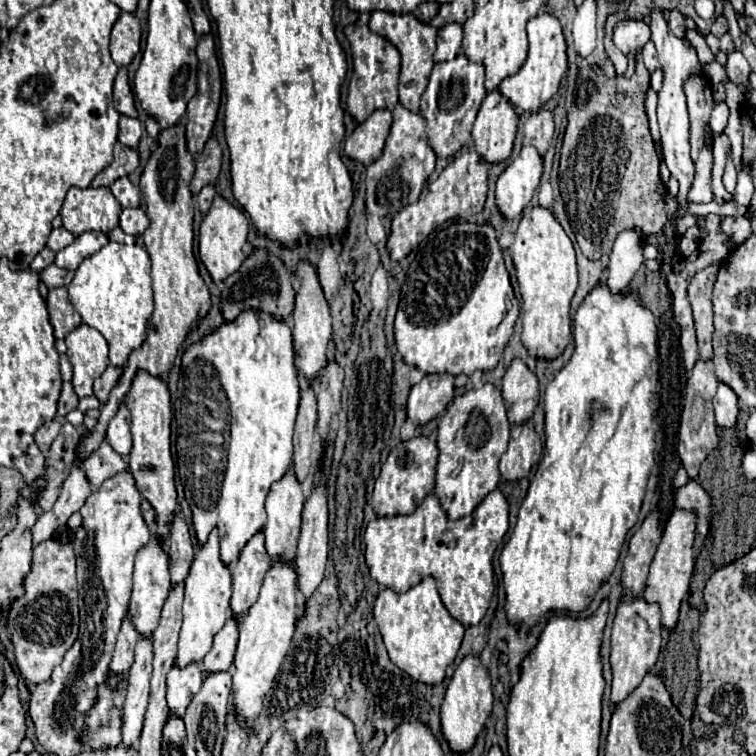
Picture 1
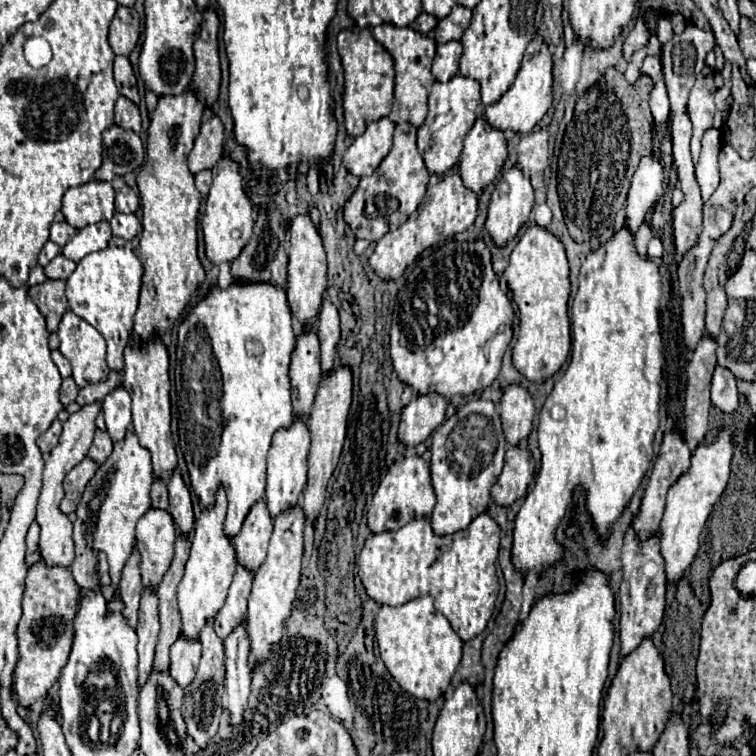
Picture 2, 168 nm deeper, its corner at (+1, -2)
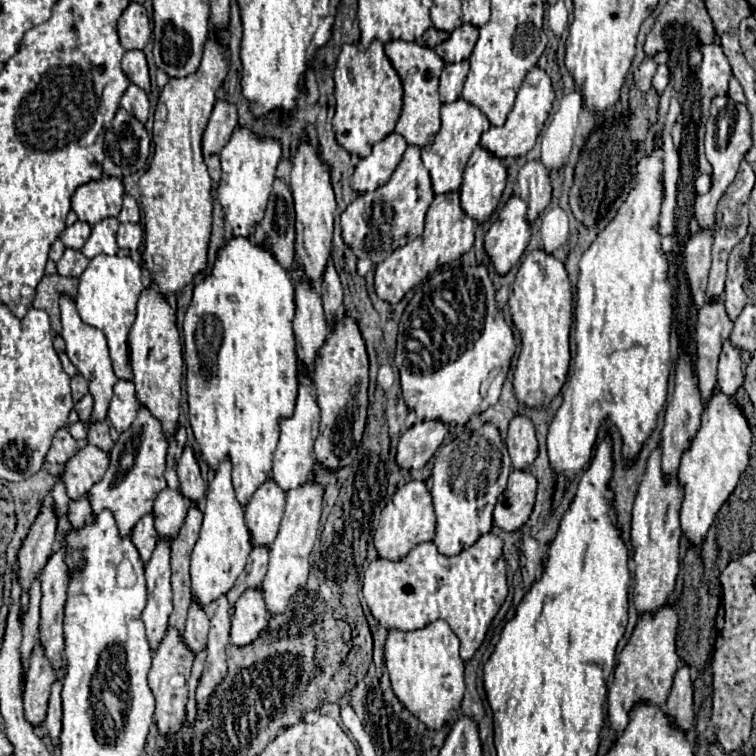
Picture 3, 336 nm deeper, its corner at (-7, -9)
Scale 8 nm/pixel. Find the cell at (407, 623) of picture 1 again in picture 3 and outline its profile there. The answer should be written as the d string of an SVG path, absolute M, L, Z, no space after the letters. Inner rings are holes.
M434 620L432 624L412 630L388 630L384 660L390 672L392 690L398 700L422 720L428 728L440 730L450 718L452 710L458 710L464 696L464 660L460 658L460 640L450 630L446 620Z

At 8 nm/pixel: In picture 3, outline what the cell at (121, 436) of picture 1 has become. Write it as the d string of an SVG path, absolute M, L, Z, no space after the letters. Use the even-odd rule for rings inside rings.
M118 380L118 384L114 386L114 398L108 408L108 420L118 432L126 432L136 420L138 408L140 404L134 394L134 384L130 380Z

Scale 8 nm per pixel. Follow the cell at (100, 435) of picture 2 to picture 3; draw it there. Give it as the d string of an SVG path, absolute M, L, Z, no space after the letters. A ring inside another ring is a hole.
M96 422L96 424L90 426L90 430L88 430L88 444L94 444L94 446L98 446L104 452L112 450L114 442L112 442L112 438L108 434L108 424L106 422Z

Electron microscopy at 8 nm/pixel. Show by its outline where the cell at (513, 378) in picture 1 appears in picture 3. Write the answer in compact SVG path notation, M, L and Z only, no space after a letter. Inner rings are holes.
M514 416L508 428L508 438L506 438L506 446L512 458L512 466L514 468L528 468L536 454L538 454L538 444L536 444L536 432L534 432L534 424L528 416Z

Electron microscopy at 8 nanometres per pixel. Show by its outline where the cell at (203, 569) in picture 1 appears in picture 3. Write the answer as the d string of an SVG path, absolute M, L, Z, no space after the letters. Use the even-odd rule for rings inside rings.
M228 458L220 462L220 468L216 470L214 480L208 486L206 494L206 508L204 508L204 522L200 530L200 538L192 552L192 592L194 598L200 600L200 606L208 606L212 600L218 600L220 596L228 594L234 586L236 578L242 574L246 566L246 558L252 550L250 544L250 532L244 524L244 510L236 500L232 482L230 482L230 462Z

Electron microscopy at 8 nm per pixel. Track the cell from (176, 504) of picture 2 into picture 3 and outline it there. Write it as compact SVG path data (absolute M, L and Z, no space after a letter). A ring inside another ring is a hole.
M184 448L182 458L178 460L178 480L180 480L180 492L184 492L184 498L188 498L192 504L198 504L204 494L206 486L200 476L200 466L192 454L192 448Z

